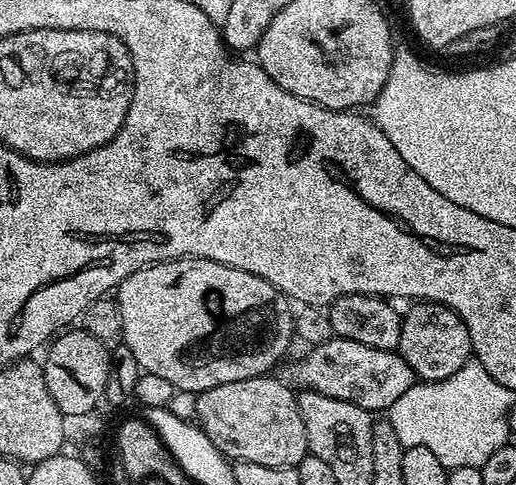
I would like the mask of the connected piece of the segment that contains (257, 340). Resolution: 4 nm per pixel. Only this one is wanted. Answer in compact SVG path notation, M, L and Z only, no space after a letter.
M182 257L179 259L167 259L163 263L152 263L150 267L144 267L139 269L135 273L131 273L131 277L127 277L119 284L115 289L115 298L117 304L119 305L119 313L121 314L121 320L123 321L123 333L125 334L123 340L123 346L127 349L131 349L131 353L135 353L135 361L141 367L142 372L144 373L155 373L159 377L164 377L165 380L171 381L171 385L174 389L178 391L193 391L200 393L206 391L207 389L215 389L215 385L227 385L231 381L247 381L251 377L259 377L260 375L269 375L272 372L272 367L280 361L281 358L285 355L285 350L289 347L289 342L294 342L295 339L295 315L291 310L289 312L289 307L291 308L291 303L286 296L282 295L280 291L275 289L275 285L271 285L263 277L255 277L255 273L247 273L243 269L235 269L231 265L223 265L219 261L211 261L210 259L190 259L188 257Z

